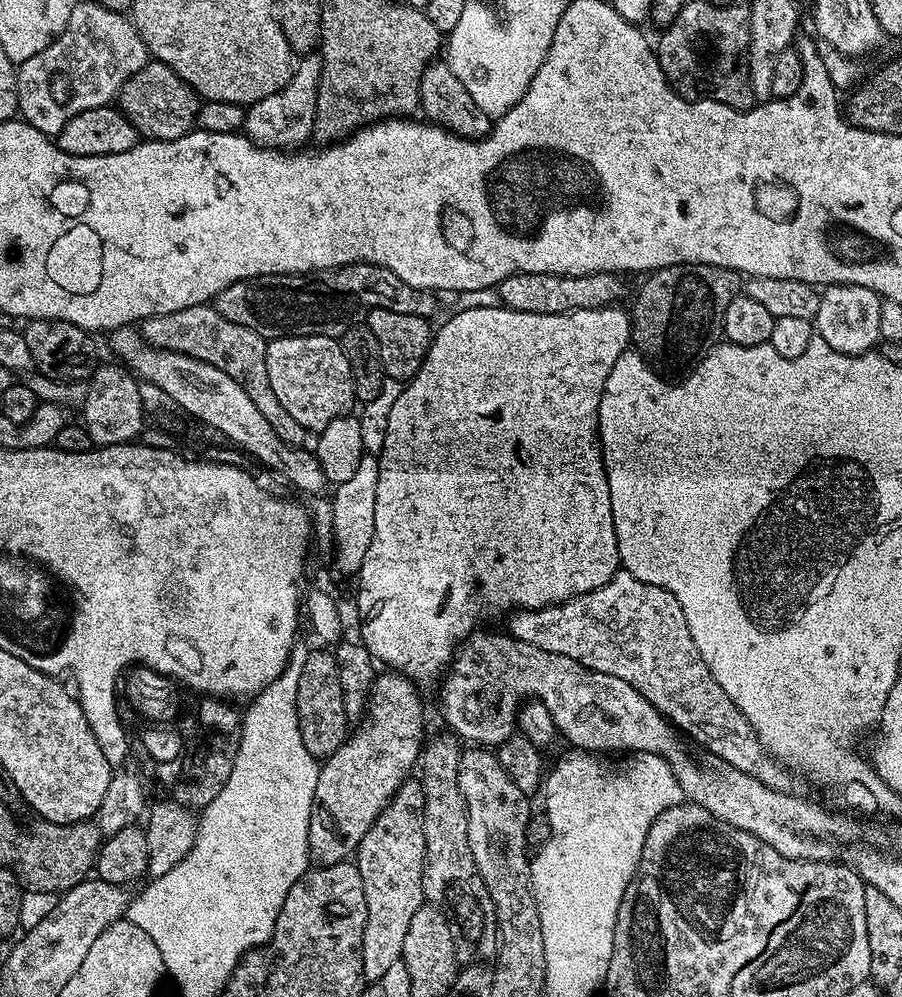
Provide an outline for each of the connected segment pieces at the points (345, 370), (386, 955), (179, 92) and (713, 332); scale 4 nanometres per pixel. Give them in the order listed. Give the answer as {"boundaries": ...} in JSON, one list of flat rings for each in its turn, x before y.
{"boundaries":[[[283,336,277,340,267,341,266,374,270,374,270,386,278,397,278,402,286,406,286,410,309,433,323,432,330,422,339,416,349,415,353,411,352,404,357,403,356,391,352,385,350,362,346,362,346,354,342,350,339,339,334,336]],[[409,778,401,784,366,830,354,853,354,862,362,874,366,894,366,930,362,934,362,970,365,981,382,978,394,962,402,959,402,941,414,914,425,904,424,898,424,785]],[[149,59,142,70,138,70,138,74,134,74,120,87,118,97,120,113,136,127,144,140,177,140,193,131,201,103,194,89,178,78,170,66,153,59]],[[675,264,669,268,657,268,645,280,648,281,641,286,640,293,636,296,636,305,630,308,631,343,635,351,639,352,653,368,665,373,687,373,695,368,721,339,722,318,726,314,726,306,730,306,730,302,738,294,737,273,713,264]]]}

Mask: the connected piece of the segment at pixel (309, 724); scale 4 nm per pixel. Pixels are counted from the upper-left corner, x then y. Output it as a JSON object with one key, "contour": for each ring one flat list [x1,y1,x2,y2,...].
{"contour":[[331,651,308,652,304,657,302,674,298,674,296,713,302,730,302,746,310,750,317,761,323,762,342,746,350,735,350,721,342,698,342,682,338,678,336,657]]}

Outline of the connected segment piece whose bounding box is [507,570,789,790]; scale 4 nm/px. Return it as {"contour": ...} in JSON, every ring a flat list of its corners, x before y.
{"contour":[[621,570,598,590,590,590,564,604,551,604,549,608,516,610,508,618,507,631,512,640,531,642,542,650,550,650,550,654,566,654,566,658,574,658,574,662,590,670,614,674,614,678,630,682,630,686,634,686,640,696,645,696,681,733,693,736,710,755,725,760,723,763,727,767,736,768,771,788,784,790,789,787,789,773,765,752,742,710,734,706,730,694,726,694,726,690,718,686,714,674,710,674,710,666,702,662,698,646,694,646,694,638,690,638,686,614,682,614,682,606,678,606,678,598,674,598,670,590,638,582,634,574]]}

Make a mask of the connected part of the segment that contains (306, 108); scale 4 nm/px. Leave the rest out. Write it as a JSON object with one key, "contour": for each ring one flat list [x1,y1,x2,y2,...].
{"contour":[[308,54,295,65,292,81,281,92,262,98,257,104,247,105,244,118,243,135,269,150,296,150,309,143,314,128,314,110,316,109,316,91,320,77,320,58]]}

